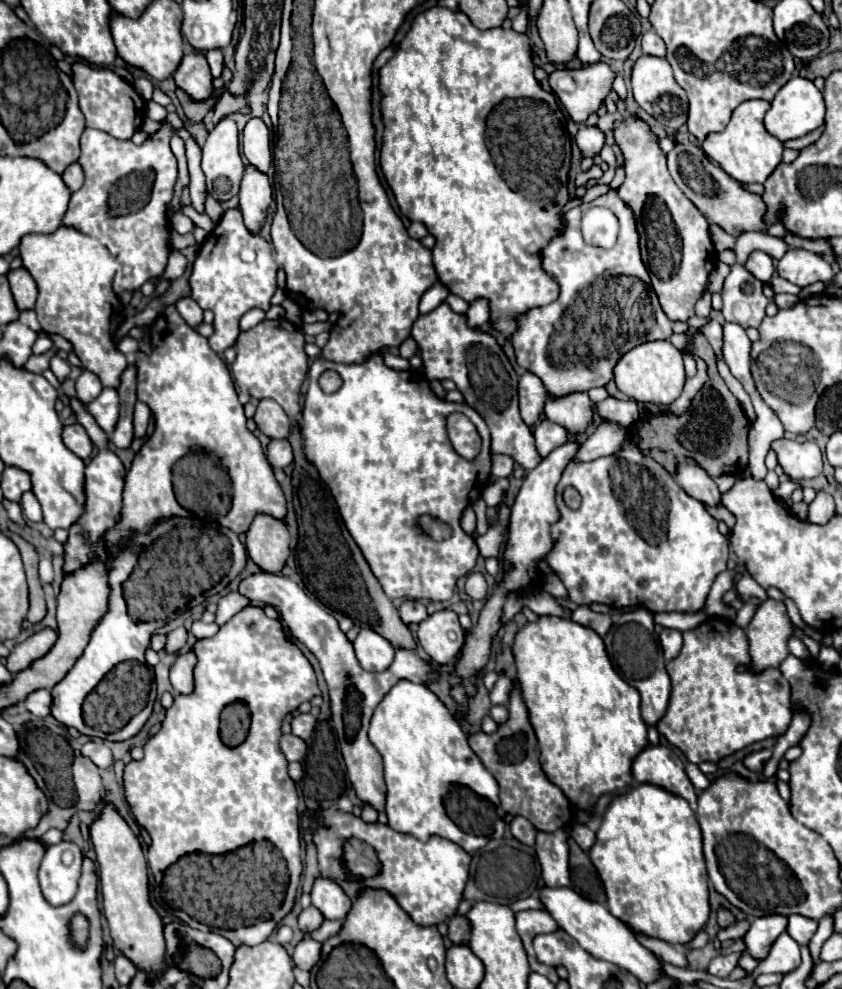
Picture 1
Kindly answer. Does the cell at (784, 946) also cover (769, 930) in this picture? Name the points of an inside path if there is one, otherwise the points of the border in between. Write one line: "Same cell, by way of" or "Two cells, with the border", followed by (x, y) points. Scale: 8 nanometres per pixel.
Two cells, with the border (759, 960), (763, 960), (770, 953), (770, 948), (776, 941), (776, 938), (787, 931)

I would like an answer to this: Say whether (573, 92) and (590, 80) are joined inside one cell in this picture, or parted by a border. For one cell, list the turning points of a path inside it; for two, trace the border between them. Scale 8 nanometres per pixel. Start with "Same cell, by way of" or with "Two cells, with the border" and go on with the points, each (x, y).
Same cell, by way of (585, 93)

